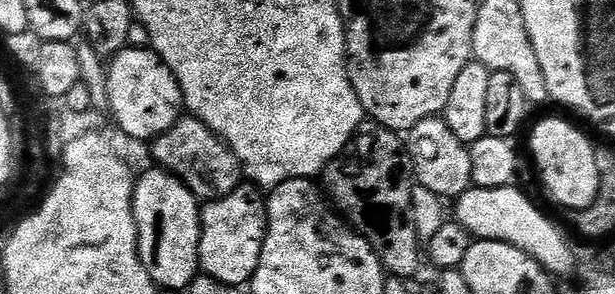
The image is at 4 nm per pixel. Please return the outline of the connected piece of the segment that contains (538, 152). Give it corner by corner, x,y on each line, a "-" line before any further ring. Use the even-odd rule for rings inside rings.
541,119
529,135
529,151
537,162
545,191
569,213
587,209
599,193
597,147
579,128
565,119

